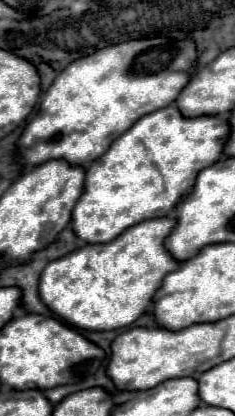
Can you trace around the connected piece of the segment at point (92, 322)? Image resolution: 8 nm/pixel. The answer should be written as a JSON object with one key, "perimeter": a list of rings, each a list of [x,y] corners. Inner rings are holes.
{"perimeter":[[[175,218],[145,220],[125,230],[113,242],[85,244],[83,248],[49,262],[39,280],[41,300],[63,320],[83,330],[117,330],[133,324],[139,316],[153,310],[153,294],[157,292],[157,286],[161,286],[161,278],[165,278],[169,270],[177,270],[179,266],[179,262],[165,248],[165,238],[173,232],[175,224]]]}

